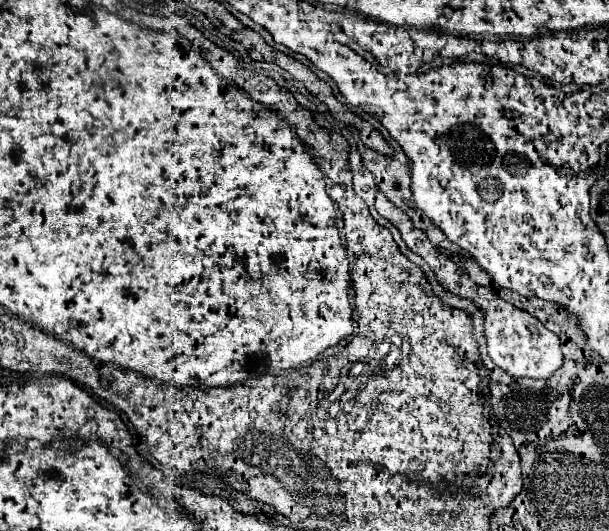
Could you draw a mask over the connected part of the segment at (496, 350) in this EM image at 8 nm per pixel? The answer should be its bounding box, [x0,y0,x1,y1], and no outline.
[376,191,562,379]

